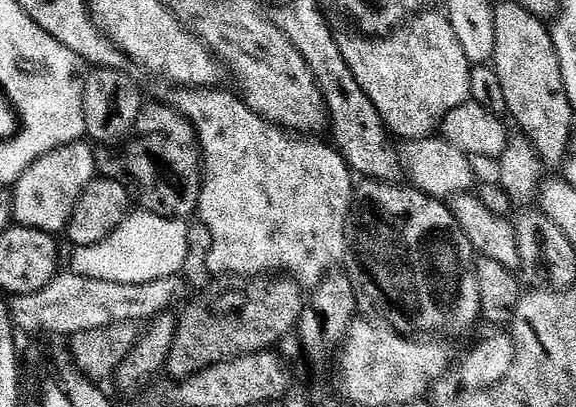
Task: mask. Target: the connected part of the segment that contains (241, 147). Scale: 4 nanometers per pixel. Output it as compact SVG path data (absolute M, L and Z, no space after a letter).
M177 88L174 94L167 99L171 106L186 122L189 123L194 135L196 145L201 145L201 162L205 165L205 171L201 174L201 195L197 198L197 214L209 233L209 251L205 254L205 266L213 276L236 276L239 278L251 278L254 276L273 276L280 272L288 276L301 288L315 288L325 275L334 269L333 266L340 256L341 250L346 249L345 224L349 216L349 206L353 203L353 191L355 178L351 173L345 157L332 145L320 146L317 140L302 140L297 136L290 136L286 131L265 123L257 114L245 107L240 97L232 93L224 94L221 88Z

